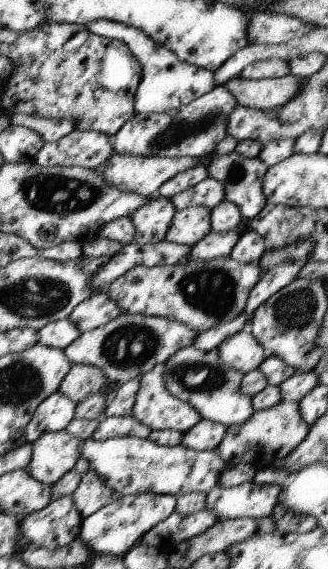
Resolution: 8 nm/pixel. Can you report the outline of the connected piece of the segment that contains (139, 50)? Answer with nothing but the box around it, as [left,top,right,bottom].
[81,20,214,114]

